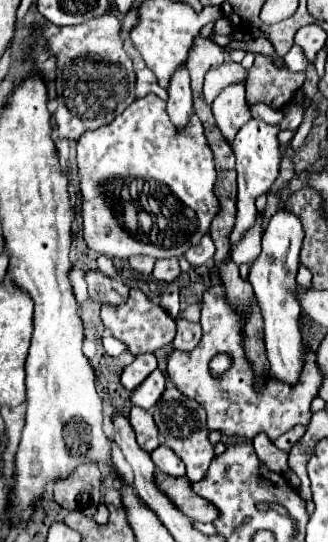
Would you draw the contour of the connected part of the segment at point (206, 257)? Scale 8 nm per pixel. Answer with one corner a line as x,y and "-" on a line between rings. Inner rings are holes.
203,235
201,241
199,241
199,245
191,247
191,249
185,253
185,259
187,259
193,267
199,267
199,265
211,263
213,255
215,255
215,245
213,245
213,241
211,241
209,235

